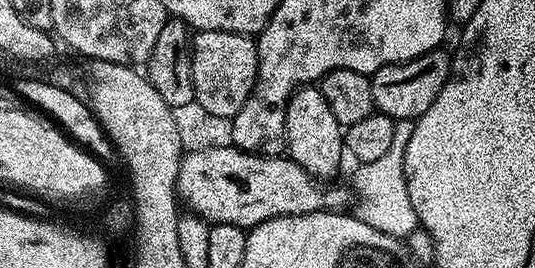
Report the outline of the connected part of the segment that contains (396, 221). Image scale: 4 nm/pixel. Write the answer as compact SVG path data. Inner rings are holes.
M402 120L397 123L394 142L390 145L390 150L382 158L375 162L366 162L359 165L356 172L356 192L360 198L356 208L354 204L354 215L366 226L374 226L374 230L382 230L382 234L390 234L397 238L407 238L418 228L418 221L414 212L414 205L410 202L410 190L406 190L406 174L404 173L404 155L406 154L406 142L412 133L413 121Z

